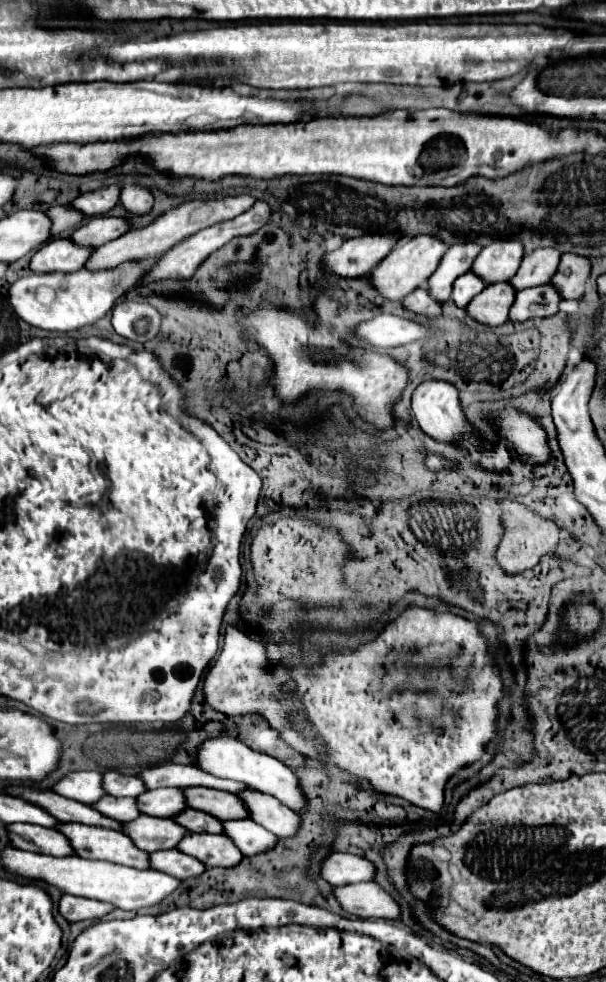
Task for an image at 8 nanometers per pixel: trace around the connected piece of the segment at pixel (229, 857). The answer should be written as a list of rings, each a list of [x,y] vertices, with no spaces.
[[[193,833],[185,837],[179,845],[179,851],[197,857],[207,867],[235,867],[243,861],[243,853],[235,843],[225,835],[207,835],[207,833]]]

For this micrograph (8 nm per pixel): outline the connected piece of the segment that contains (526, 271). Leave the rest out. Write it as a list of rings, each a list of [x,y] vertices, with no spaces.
[[[541,247],[535,249],[533,253],[527,253],[523,257],[523,263],[519,267],[519,271],[515,273],[515,277],[511,279],[511,285],[519,289],[525,287],[535,287],[535,285],[543,285],[547,281],[551,281],[551,277],[555,275],[557,267],[561,261],[561,253],[553,247]]]

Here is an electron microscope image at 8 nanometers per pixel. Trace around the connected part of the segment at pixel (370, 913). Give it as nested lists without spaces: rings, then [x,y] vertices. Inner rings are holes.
[[[355,883],[333,889],[339,905],[363,919],[399,919],[399,903],[377,883]],[[369,907],[369,909],[363,909]]]

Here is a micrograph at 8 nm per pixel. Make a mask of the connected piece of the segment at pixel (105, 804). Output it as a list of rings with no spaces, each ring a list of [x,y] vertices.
[[[107,795],[103,801],[99,801],[99,805],[93,805],[97,811],[101,811],[103,815],[117,819],[121,823],[127,821],[135,821],[141,815],[141,809],[137,805],[135,797],[113,797]]]

